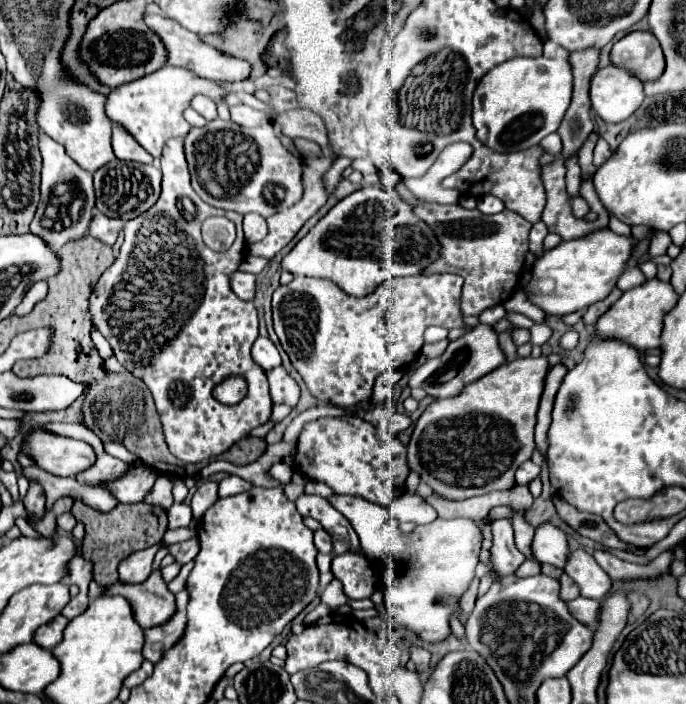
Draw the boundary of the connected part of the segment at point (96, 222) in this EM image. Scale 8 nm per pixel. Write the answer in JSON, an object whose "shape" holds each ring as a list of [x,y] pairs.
{"shape":[[[95,212],[91,226],[89,226],[89,234],[97,240],[103,240],[103,244],[107,244],[107,246],[113,246],[121,228],[123,228],[121,220],[103,216],[101,212]]]}

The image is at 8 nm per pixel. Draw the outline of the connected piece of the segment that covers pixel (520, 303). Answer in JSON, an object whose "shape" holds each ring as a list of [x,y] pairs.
{"shape":[[[517,291],[506,302],[503,307],[507,312],[521,313],[532,319],[536,324],[545,322],[545,313],[539,307],[535,306],[524,291]]]}

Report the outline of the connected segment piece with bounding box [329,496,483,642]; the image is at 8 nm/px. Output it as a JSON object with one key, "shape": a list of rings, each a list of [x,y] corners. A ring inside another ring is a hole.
{"shape":[[[333,496],[329,502],[355,528],[365,556],[373,562],[381,562],[381,588],[393,622],[415,632],[425,642],[445,640],[451,634],[449,616],[457,608],[479,564],[483,542],[479,526],[469,518],[437,518],[431,524],[417,526],[411,534],[403,534],[391,512],[379,504],[353,496]],[[435,598],[443,598],[443,602],[435,604]]]}

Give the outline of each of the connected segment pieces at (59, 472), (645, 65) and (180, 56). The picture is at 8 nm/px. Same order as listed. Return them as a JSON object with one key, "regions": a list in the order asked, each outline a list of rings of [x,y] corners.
{"regions":[[[[33,426],[25,436],[21,452],[31,456],[39,468],[55,476],[77,476],[95,462],[95,452],[89,444],[59,436]]],[[[629,32],[611,48],[611,64],[639,80],[653,82],[665,70],[665,56],[651,32]]],[[[145,14],[143,16],[145,24],[161,38],[161,42],[165,44],[165,50],[167,50],[167,60],[165,64],[171,64],[171,66],[181,66],[181,68],[187,68],[191,72],[195,72],[197,76],[201,78],[207,78],[207,80],[227,80],[227,82],[241,82],[249,76],[249,70],[251,66],[239,58],[233,58],[229,54],[223,54],[219,50],[215,50],[213,46],[201,42],[201,38],[193,32],[189,32],[187,28],[179,26],[175,20],[171,18],[165,18],[165,16],[159,16],[159,14]]]]}

